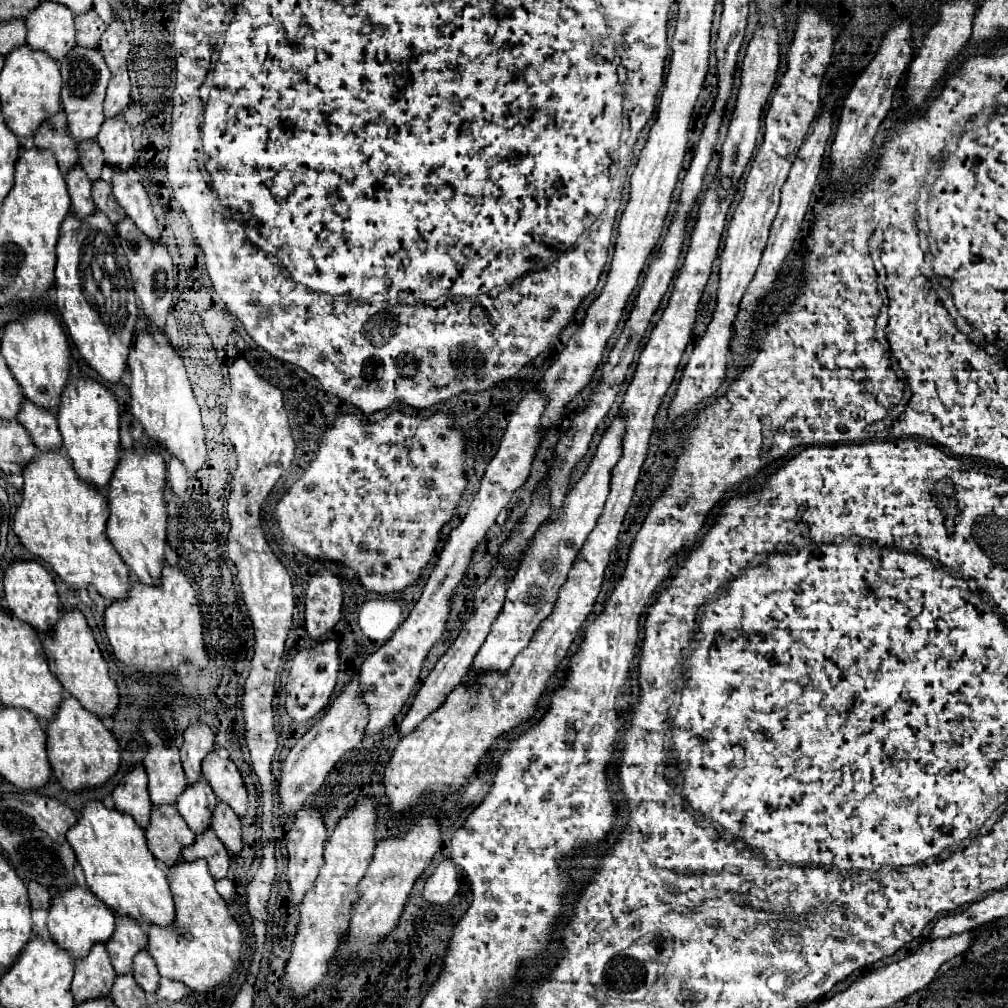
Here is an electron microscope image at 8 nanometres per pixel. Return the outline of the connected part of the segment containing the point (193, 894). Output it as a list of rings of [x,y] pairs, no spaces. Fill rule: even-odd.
[[[178,859],[168,869],[168,883],[176,907],[176,923],[172,927],[150,925],[146,951],[156,961],[162,977],[182,981],[194,991],[210,991],[218,983],[226,983],[240,957],[242,933],[234,917],[226,909],[226,901],[214,889],[214,879],[208,873],[206,861],[184,861]],[[180,929],[190,933],[186,939]]]

